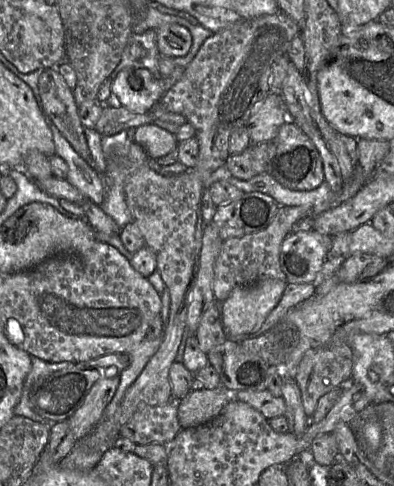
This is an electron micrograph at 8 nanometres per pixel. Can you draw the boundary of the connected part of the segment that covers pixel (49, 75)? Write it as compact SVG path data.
M56 68L45 69L38 81L40 108L45 117L54 124L60 133L71 144L74 150L93 168L93 161L85 137L85 128L80 121L78 106L76 104L73 90L70 89L64 78Z

